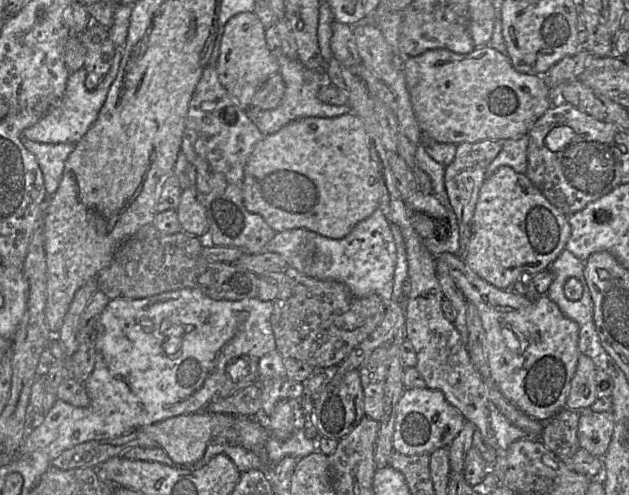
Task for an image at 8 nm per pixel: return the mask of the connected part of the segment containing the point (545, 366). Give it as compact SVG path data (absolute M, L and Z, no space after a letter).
M443 253L435 258L436 271L448 273L466 300L474 304L479 312L485 331L486 358L490 378L503 395L528 416L546 423L566 408L566 400L576 373L580 352L579 325L565 316L548 294L537 301L530 301L516 292L498 289L487 283L467 268L458 255Z

